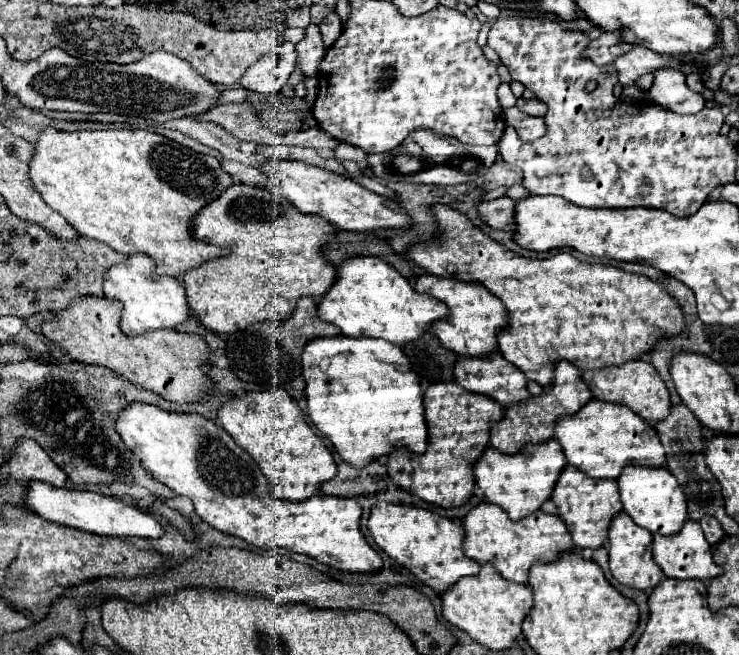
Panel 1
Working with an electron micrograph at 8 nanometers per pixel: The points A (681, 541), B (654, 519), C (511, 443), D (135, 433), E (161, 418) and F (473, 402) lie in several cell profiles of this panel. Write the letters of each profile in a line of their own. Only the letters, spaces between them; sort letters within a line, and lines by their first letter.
A
B
C
D E
F

